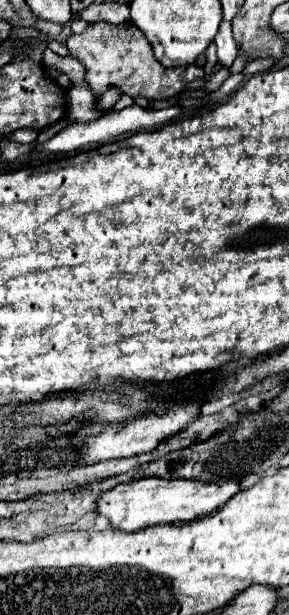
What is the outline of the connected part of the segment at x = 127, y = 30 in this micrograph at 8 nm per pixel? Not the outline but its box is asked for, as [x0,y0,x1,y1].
[67,22,205,100]

